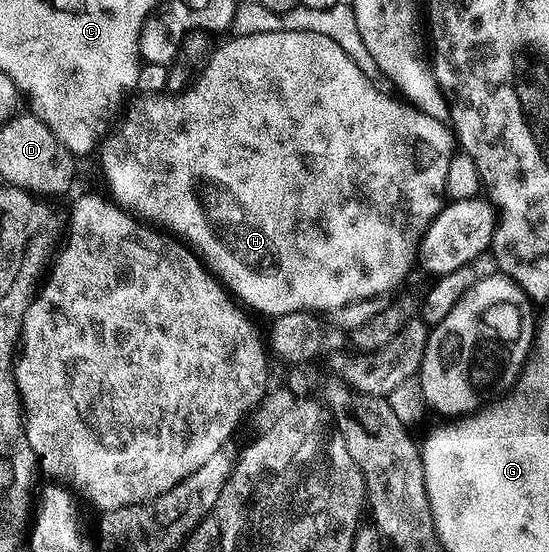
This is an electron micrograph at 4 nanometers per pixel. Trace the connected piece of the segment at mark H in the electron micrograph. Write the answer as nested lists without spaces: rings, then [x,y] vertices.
[[[249,32],[226,44],[218,43],[205,67],[182,92],[141,96],[124,109],[119,123],[99,148],[101,172],[109,183],[108,195],[126,212],[192,248],[201,257],[201,263],[246,309],[262,312],[268,318],[292,312],[325,314],[345,303],[392,293],[397,290],[392,288],[408,278],[413,264],[415,268],[425,231],[447,203],[445,187],[453,164],[455,133],[446,121],[431,118],[404,99],[388,96],[383,89],[376,88],[369,75],[334,40],[314,32]]]

